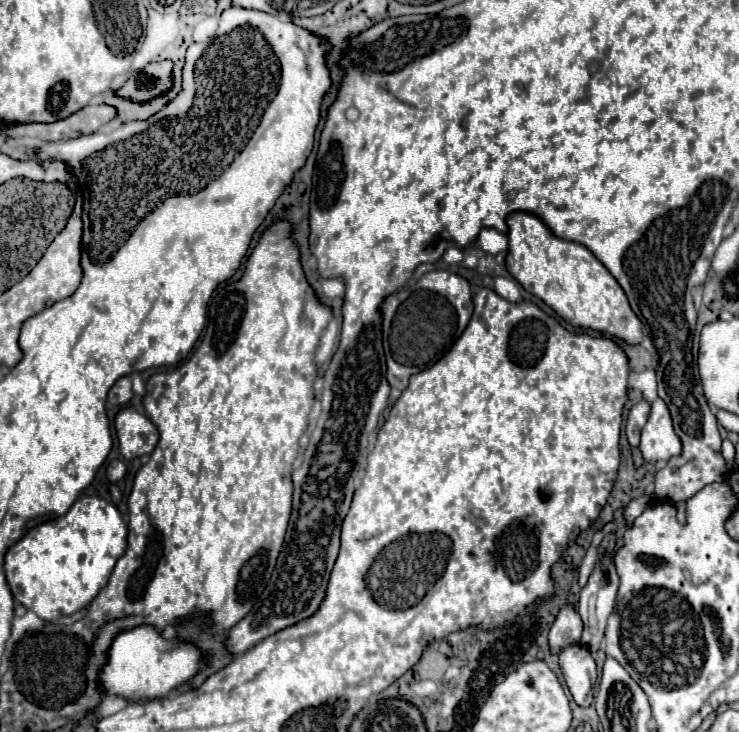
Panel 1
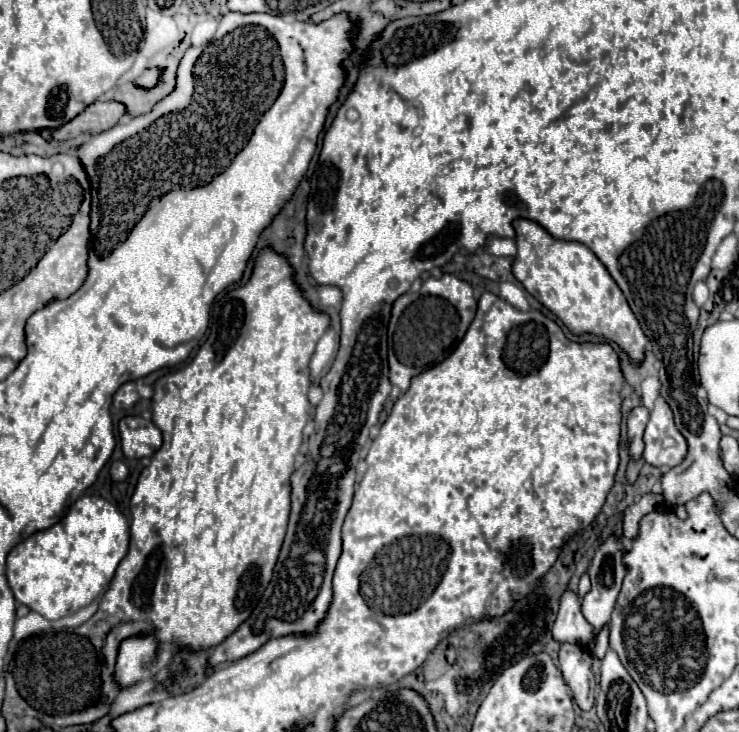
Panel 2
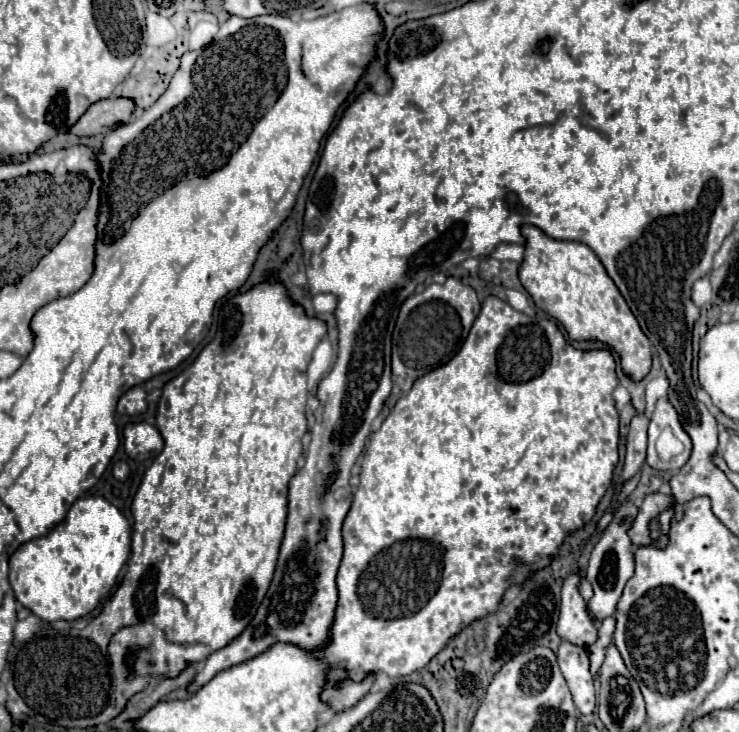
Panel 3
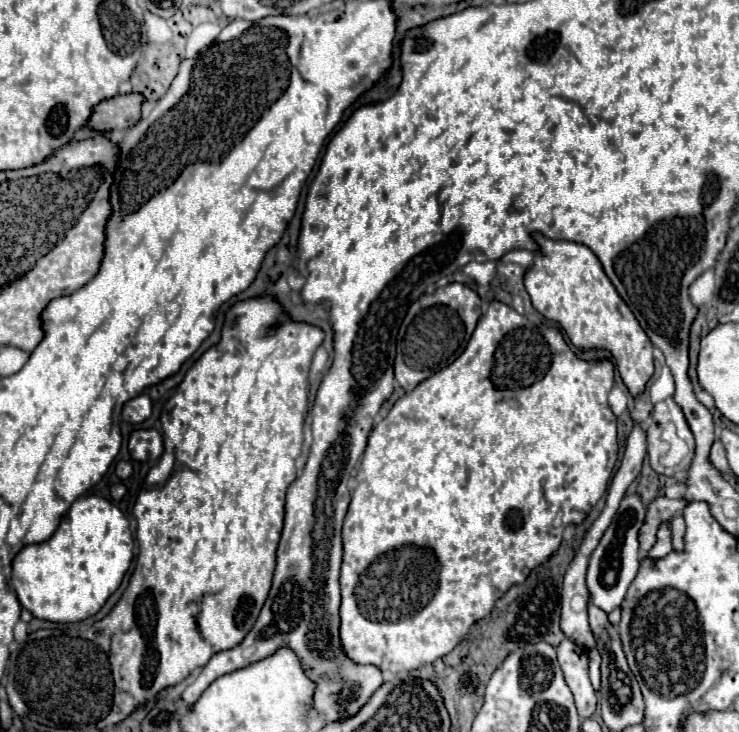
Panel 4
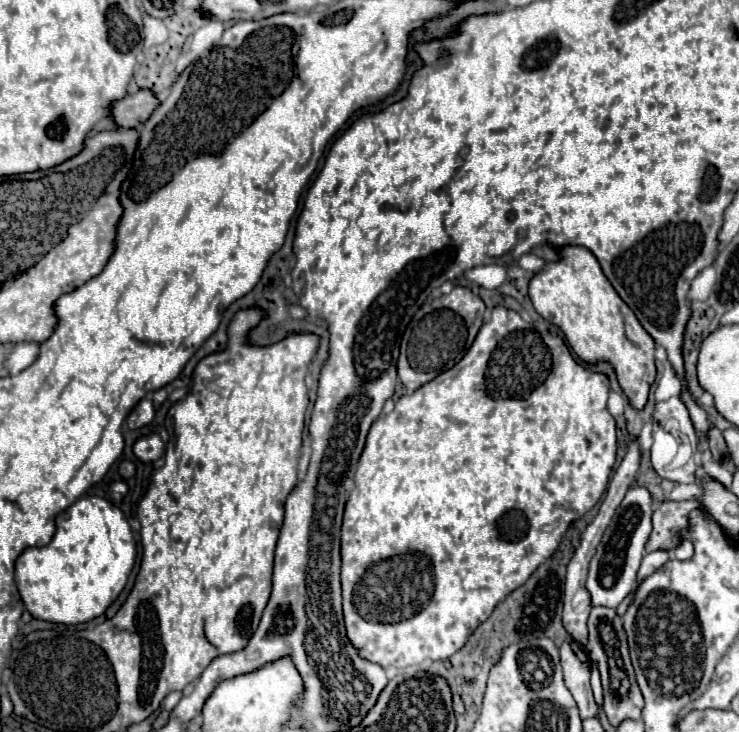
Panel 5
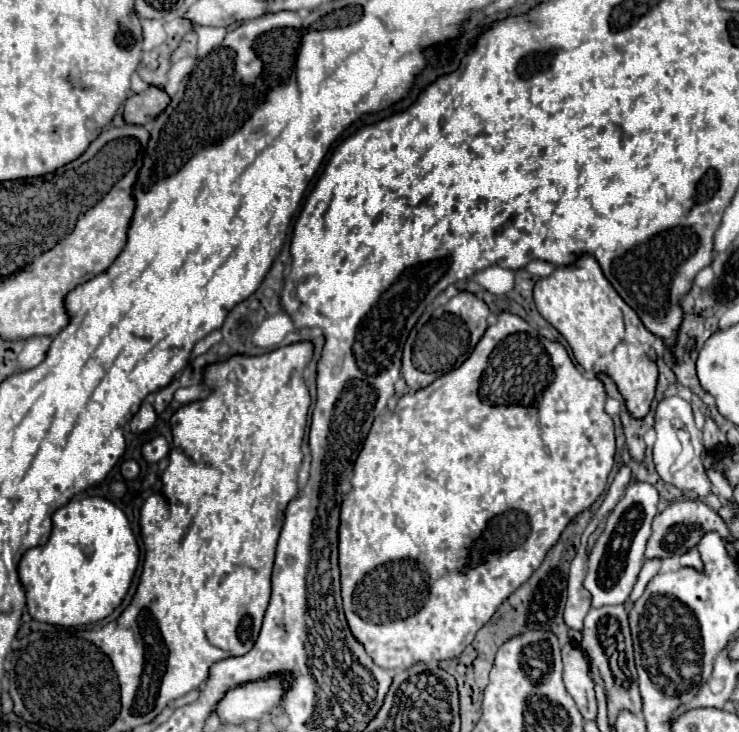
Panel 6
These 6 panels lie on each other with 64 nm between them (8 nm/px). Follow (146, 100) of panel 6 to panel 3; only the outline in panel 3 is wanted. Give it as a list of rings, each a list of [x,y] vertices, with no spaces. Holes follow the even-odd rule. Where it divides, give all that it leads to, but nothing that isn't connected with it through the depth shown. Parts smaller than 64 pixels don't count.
[[[106,98],[94,102],[84,116],[68,130],[76,136],[102,136],[120,124],[128,122],[134,112],[134,102],[128,98]]]

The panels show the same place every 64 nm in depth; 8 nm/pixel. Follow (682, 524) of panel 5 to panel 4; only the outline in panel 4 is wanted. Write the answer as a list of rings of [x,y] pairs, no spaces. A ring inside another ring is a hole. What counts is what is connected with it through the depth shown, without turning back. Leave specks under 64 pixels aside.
[[[658,496],[646,506],[648,512],[646,512],[644,524],[640,528],[640,550],[642,552],[648,552],[654,546],[658,526],[664,520],[672,520],[676,510],[682,510],[686,504],[688,504],[686,500],[672,500],[672,498],[666,498],[666,496]]]

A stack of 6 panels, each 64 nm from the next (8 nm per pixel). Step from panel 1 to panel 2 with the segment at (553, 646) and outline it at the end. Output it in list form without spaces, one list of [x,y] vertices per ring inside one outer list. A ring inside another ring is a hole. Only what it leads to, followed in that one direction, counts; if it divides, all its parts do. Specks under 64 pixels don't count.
[[[566,590],[562,596],[558,618],[552,628],[552,638],[560,644],[588,644],[592,640],[592,626],[582,616],[580,598],[570,590]]]

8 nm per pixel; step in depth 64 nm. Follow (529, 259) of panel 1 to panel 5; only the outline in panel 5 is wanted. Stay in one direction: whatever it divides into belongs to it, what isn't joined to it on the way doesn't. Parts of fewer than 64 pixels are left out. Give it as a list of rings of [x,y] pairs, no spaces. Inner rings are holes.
[[[584,246],[560,248],[558,260],[546,262],[546,266],[532,276],[528,294],[536,312],[564,332],[568,344],[580,360],[606,360],[614,366],[618,382],[630,398],[630,404],[642,410],[648,400],[650,384],[656,376],[654,340],[642,328],[628,304],[616,294],[596,256]]]

